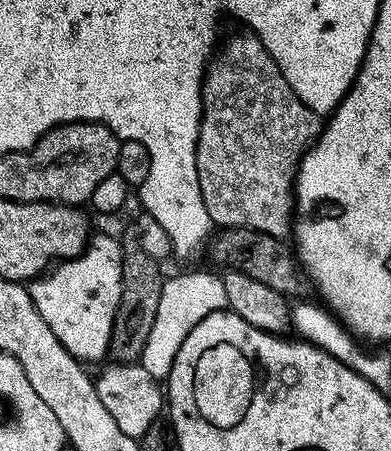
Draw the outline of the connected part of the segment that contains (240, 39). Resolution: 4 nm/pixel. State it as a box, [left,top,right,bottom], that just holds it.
[196,30,324,238]

